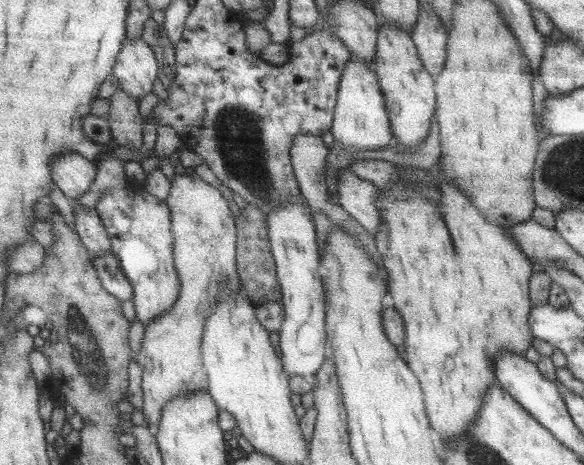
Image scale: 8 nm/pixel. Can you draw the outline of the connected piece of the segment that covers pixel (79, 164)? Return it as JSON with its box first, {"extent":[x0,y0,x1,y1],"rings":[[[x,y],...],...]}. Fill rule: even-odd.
{"extent":[52,151,100,202],"rings":[[[77,151],[62,153],[52,168],[56,184],[71,202],[91,192],[100,171],[98,161]]]}

